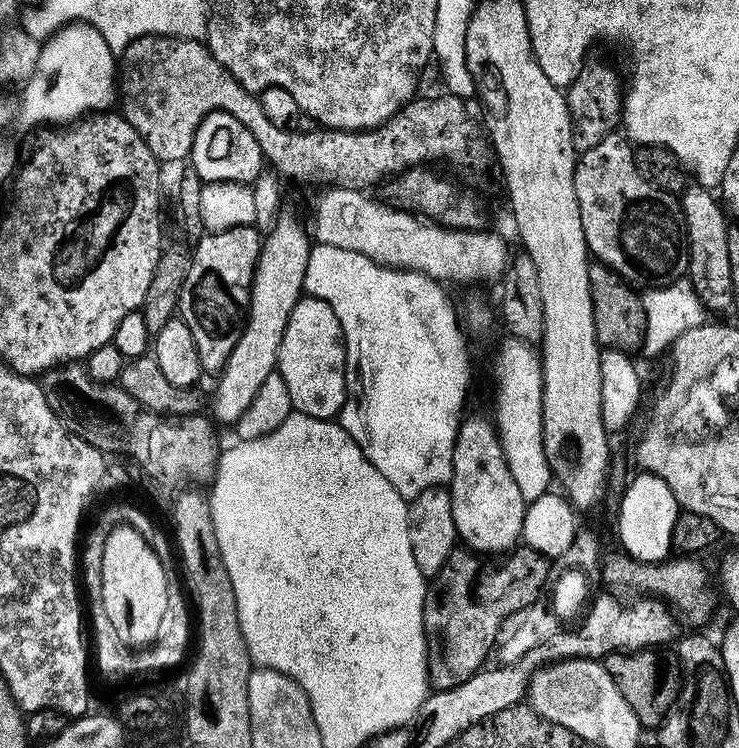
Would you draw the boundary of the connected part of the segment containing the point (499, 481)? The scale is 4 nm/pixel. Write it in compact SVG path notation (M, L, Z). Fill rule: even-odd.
M472 416L454 432L452 450L452 513L457 537L477 554L507 554L521 543L526 501L500 445L500 434L491 419Z

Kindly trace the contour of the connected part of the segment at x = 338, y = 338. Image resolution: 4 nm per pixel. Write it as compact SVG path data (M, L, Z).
M305 295L301 298L290 314L276 359L276 371L286 382L286 390L290 390L290 402L295 411L319 420L339 417L348 397L347 353L338 314L334 314L328 303L317 296Z

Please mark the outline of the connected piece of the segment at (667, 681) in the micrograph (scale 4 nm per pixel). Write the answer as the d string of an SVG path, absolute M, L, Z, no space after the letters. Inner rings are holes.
M637 648L623 652L610 652L603 657L604 668L610 674L614 686L618 686L618 694L626 698L630 710L640 719L645 729L655 730L660 727L664 715L676 701L680 693L680 666L671 655L663 656L663 651L652 648Z

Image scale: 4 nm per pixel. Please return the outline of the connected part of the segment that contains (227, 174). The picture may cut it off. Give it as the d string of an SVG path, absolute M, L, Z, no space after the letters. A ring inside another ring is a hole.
M212 112L198 126L194 134L194 146L190 157L190 168L200 175L204 182L225 180L251 185L265 167L264 155L260 152L254 134L238 122L229 112Z

